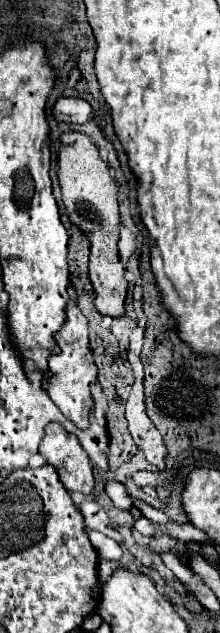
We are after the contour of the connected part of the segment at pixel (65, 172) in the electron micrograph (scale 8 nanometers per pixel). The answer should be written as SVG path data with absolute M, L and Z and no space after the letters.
M65 132L61 134L59 144L59 184L61 184L61 200L65 212L73 226L77 226L87 238L91 246L89 256L89 280L95 290L95 308L103 316L123 316L125 296L129 282L125 280L125 268L119 262L117 240L119 240L119 206L117 206L117 182L109 172L109 166L99 158L97 146L89 140L89 136L81 132Z

